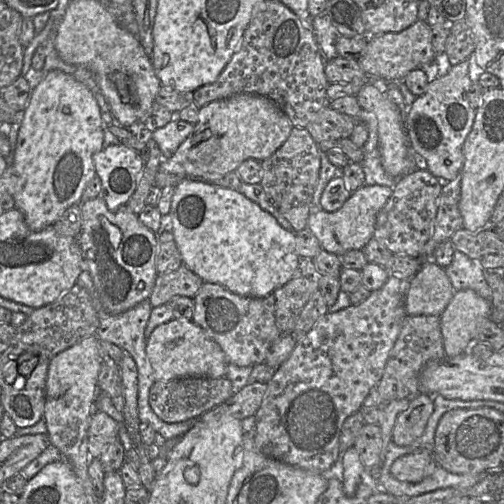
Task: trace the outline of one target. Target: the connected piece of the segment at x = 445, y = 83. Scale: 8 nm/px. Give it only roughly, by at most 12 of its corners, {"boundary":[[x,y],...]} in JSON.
{"boundary":[[469,60],[405,113],[412,153],[443,182],[476,115]]}

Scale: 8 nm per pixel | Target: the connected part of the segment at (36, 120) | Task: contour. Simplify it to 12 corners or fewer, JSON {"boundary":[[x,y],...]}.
{"boundary":[[52,70],[13,161],[30,230],[81,203],[105,127],[93,93]]}

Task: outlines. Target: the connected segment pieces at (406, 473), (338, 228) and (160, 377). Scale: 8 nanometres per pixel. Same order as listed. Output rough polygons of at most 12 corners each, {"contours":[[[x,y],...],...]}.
{"contours":[[[417,450],[398,458],[392,476],[418,483],[437,468],[433,452]],[[364,184],[337,211],[311,213],[322,249],[342,256],[374,237],[393,187]],[[192,320],[146,341],[156,381],[225,378],[221,347]]]}

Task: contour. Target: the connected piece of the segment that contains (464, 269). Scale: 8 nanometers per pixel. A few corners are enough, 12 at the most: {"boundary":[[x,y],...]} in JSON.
{"boundary":[[460,251],[444,268],[454,291],[472,289],[490,301],[478,260]]}

